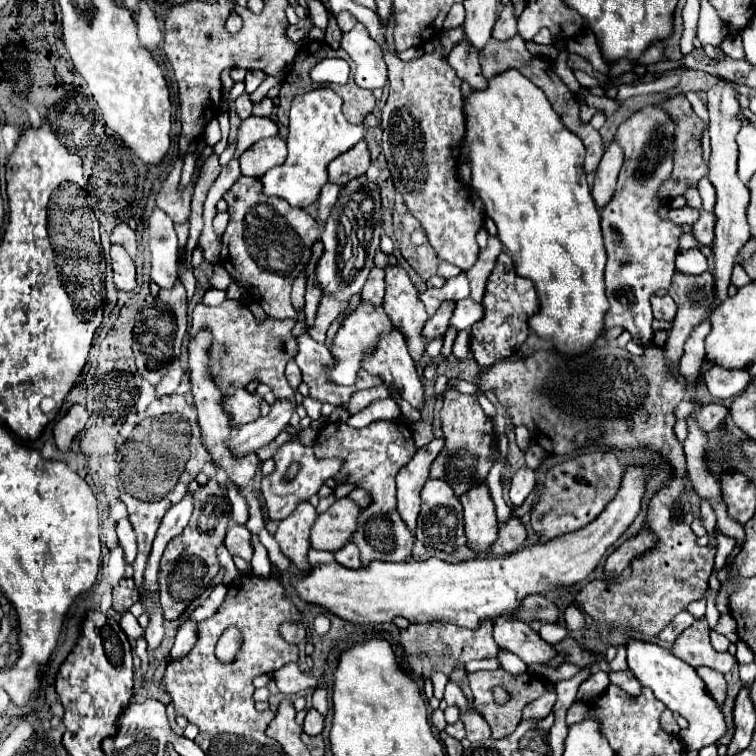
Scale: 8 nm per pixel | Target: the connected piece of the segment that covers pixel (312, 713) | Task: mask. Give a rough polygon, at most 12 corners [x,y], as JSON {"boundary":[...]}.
{"boundary":[[308,709],[302,727],[308,735],[320,735],[324,715]]}

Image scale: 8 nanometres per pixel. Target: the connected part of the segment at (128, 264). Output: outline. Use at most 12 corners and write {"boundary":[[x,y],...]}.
{"boundary":[[112,245],[110,263],[114,283],[134,291],[136,269],[122,245]]}

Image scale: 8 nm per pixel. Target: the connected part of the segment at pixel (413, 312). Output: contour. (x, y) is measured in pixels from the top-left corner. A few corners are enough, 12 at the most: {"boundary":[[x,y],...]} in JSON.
{"boundary":[[400,265],[386,267],[384,311],[414,361],[426,349],[420,293]]}

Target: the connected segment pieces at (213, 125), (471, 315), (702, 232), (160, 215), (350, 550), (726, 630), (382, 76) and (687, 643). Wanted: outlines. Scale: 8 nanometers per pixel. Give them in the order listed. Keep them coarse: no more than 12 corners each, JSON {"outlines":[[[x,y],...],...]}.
{"outlines":[[[218,119],[206,125],[204,141],[214,147],[220,139]],[[472,299],[456,303],[450,327],[466,331],[484,315]],[[700,211],[694,237],[704,245],[714,237],[714,215]],[[154,209],[148,223],[150,275],[158,287],[178,279],[172,219]],[[346,543],[334,553],[336,561],[348,569],[360,567],[358,547]],[[720,615],[716,629],[730,643],[738,643],[734,617]],[[356,23],[342,49],[356,63],[356,85],[386,85],[382,47]],[[700,617],[674,643],[672,653],[692,667],[730,673],[738,663],[718,653]]]}

